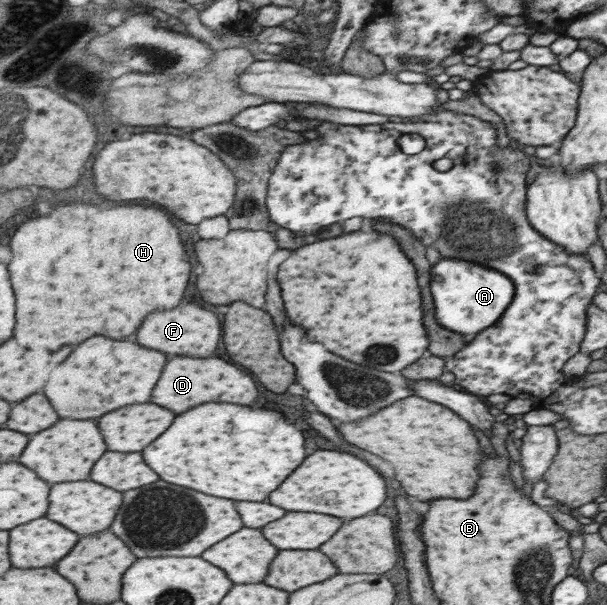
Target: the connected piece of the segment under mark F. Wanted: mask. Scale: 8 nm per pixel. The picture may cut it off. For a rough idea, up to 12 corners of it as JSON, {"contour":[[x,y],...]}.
{"contour":[[193,303],[143,321],[139,345],[209,357],[219,319]]}

